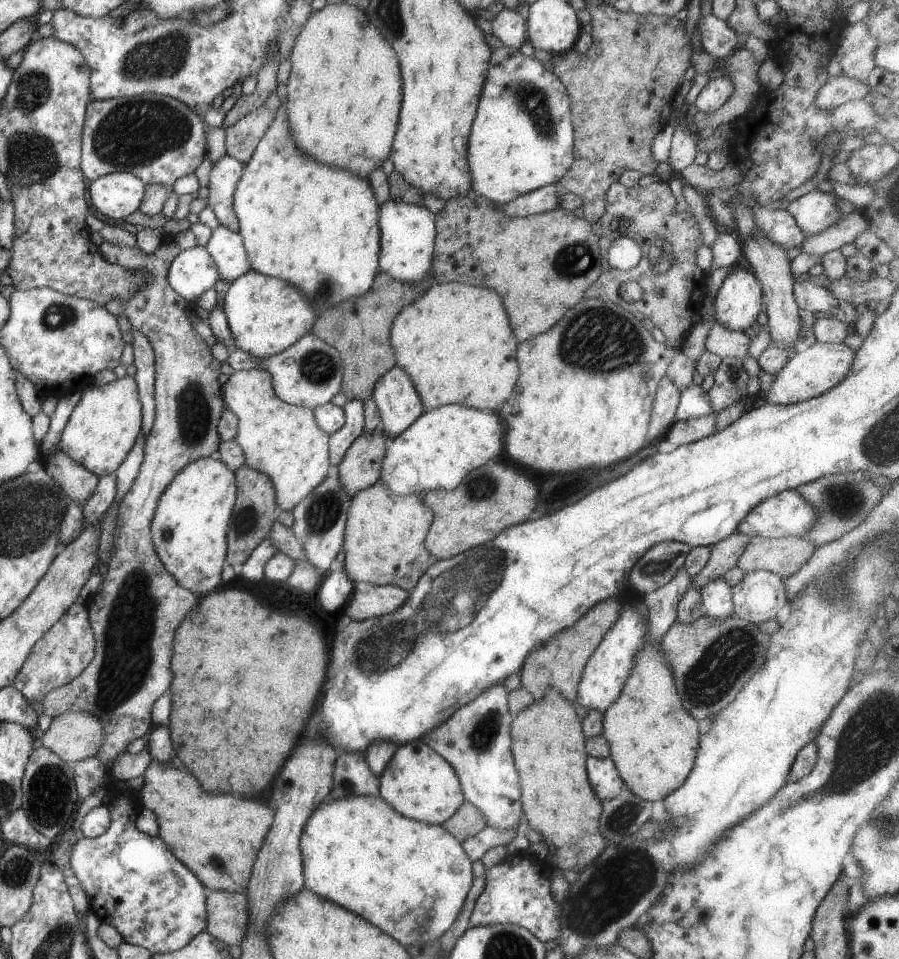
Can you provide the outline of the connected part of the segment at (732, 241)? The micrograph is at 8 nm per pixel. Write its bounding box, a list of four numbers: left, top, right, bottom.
[706,230,742,273]

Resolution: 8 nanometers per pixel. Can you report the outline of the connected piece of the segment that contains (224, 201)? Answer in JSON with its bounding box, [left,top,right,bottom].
[208,156,245,233]

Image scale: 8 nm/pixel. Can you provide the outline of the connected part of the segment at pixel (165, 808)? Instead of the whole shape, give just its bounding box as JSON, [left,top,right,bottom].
[138,760,275,894]

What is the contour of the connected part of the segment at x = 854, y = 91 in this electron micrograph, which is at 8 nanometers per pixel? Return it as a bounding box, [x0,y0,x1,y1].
[814,75,871,112]

